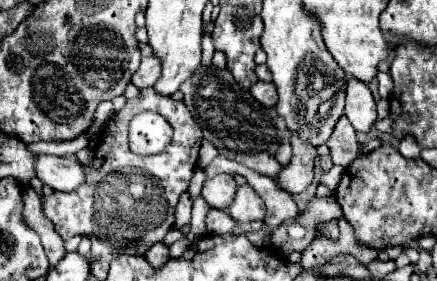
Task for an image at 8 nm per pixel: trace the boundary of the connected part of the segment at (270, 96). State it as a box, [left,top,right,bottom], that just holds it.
[250,82,278,108]

